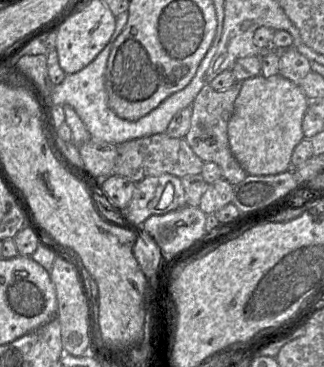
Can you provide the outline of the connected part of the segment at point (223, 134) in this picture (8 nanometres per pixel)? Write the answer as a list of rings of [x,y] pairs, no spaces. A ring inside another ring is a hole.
[[[241,82],[227,90],[216,91],[206,83],[192,102],[190,128],[184,137],[193,152],[205,163],[214,162],[231,185],[237,185],[248,175],[233,156],[228,142],[227,127],[233,113],[234,102],[240,92]]]

